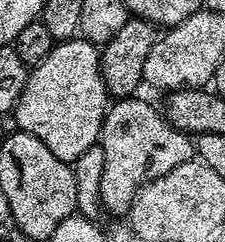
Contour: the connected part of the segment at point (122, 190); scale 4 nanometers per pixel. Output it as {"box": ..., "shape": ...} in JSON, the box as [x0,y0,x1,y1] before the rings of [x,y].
{"box":[100,98,196,217],"shape":[[[118,98],[107,107],[106,117],[102,119],[102,134],[100,143],[104,150],[104,174],[100,174],[100,198],[102,207],[114,216],[125,217],[129,213],[132,202],[137,198],[142,187],[164,174],[168,170],[176,170],[184,162],[195,159],[196,144],[187,133],[179,128],[173,128],[166,121],[165,115],[158,112],[146,100],[139,98]]]}

